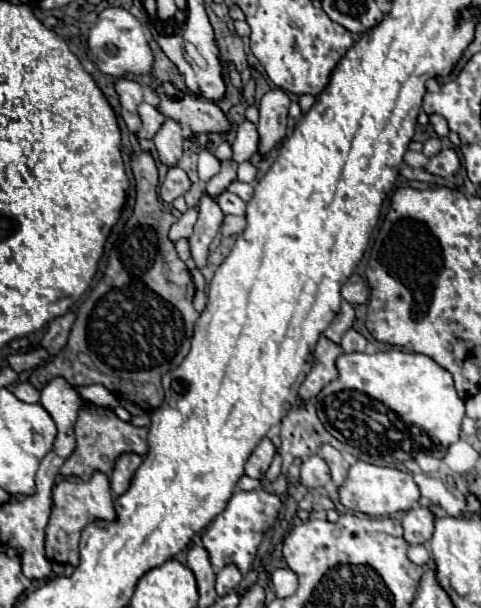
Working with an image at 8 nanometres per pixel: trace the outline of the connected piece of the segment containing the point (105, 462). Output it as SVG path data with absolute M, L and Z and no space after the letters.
M84 404L78 412L78 420L74 424L74 436L76 436L76 448L66 458L66 462L60 468L62 476L78 476L82 480L90 478L90 470L100 470L104 474L112 472L114 462L124 452L134 454L146 454L146 438L148 428L138 428L130 422L122 422L114 412L108 412L102 406Z

